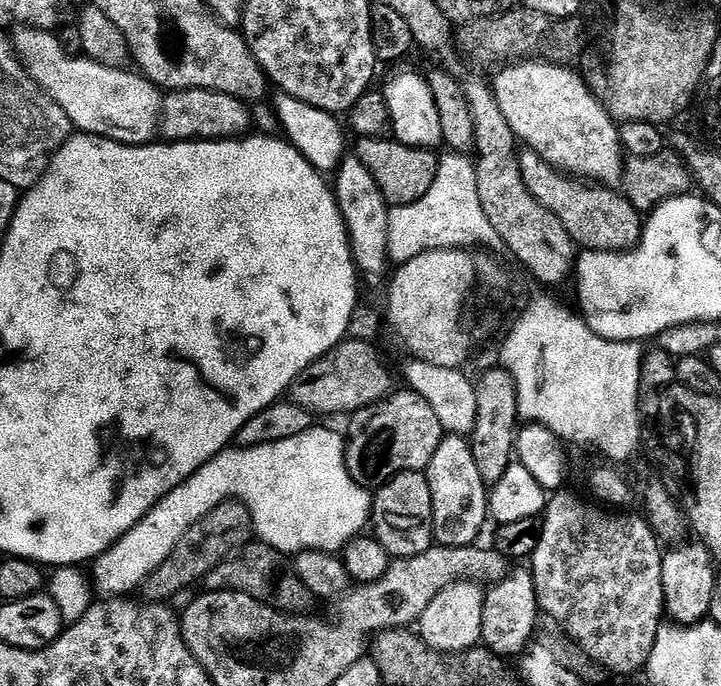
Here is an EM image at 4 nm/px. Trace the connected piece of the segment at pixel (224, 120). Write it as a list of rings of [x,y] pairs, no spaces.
[[[187,88],[185,92],[168,92],[160,106],[158,132],[168,142],[203,142],[240,138],[249,131],[248,112],[244,107],[246,107],[245,103],[234,96],[211,92],[205,88]]]

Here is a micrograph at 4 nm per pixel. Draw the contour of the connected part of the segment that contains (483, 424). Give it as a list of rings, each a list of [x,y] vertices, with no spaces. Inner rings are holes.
[[[495,366],[480,377],[475,377],[478,416],[474,418],[474,428],[470,437],[474,462],[478,466],[478,474],[482,474],[485,484],[491,486],[502,478],[516,455],[516,438],[520,411],[518,410],[518,394],[514,378],[503,368]]]

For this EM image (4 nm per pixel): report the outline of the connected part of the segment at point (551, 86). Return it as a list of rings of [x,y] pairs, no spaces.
[[[531,59],[501,67],[497,72],[500,73],[491,77],[490,83],[498,110],[502,110],[506,122],[510,122],[510,130],[525,149],[538,153],[552,167],[588,182],[616,182],[621,179],[624,160],[617,121],[612,119],[602,100],[587,88],[579,71]]]

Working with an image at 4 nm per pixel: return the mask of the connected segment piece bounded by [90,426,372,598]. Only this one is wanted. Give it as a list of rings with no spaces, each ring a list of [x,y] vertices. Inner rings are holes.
[[[314,426],[306,430],[306,434],[298,434],[294,438],[286,438],[282,442],[274,442],[266,446],[254,446],[243,450],[225,450],[215,456],[206,466],[202,466],[186,482],[182,482],[166,498],[162,498],[134,526],[120,541],[113,544],[109,552],[91,561],[90,583],[95,595],[100,598],[124,598],[136,588],[139,589],[170,558],[174,546],[210,510],[214,510],[220,504],[232,501],[243,504],[244,509],[252,515],[252,526],[255,535],[263,543],[276,548],[285,554],[297,552],[339,553],[348,545],[356,535],[363,533],[369,527],[372,515],[372,496],[369,489],[358,486],[350,478],[350,470],[346,466],[344,446],[346,440],[332,428],[320,428]]]

